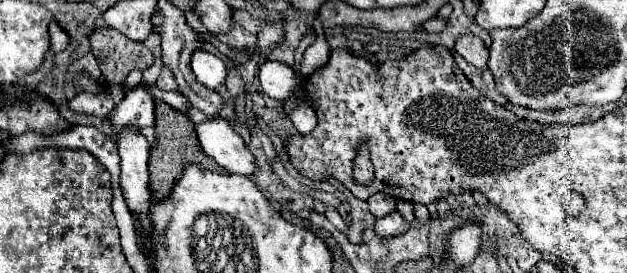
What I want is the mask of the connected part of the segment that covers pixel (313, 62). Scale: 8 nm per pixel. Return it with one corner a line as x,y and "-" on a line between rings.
319,18
313,21
313,29
316,32
317,38
315,42
313,42
313,46
309,46
309,48
305,50
303,64
301,64
301,74
303,74
303,76
309,76
309,74
313,74
317,68
325,66
327,60
329,60
329,52
331,52
329,46
327,46
327,42
325,42
324,30

